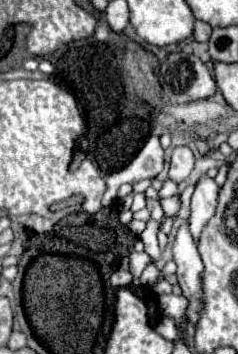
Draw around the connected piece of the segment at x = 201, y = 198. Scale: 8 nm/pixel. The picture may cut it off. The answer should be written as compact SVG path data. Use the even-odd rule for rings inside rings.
M202 177L196 183L196 191L190 203L190 217L188 217L188 227L194 237L194 243L200 243L202 229L214 217L216 205L218 205L218 185L210 177Z

